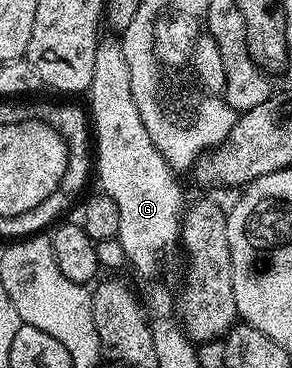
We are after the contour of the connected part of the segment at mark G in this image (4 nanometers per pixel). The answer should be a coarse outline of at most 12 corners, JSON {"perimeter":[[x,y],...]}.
{"perimeter":[[119,40],[96,46],[99,188],[144,277],[180,241],[186,200],[130,91]]}

